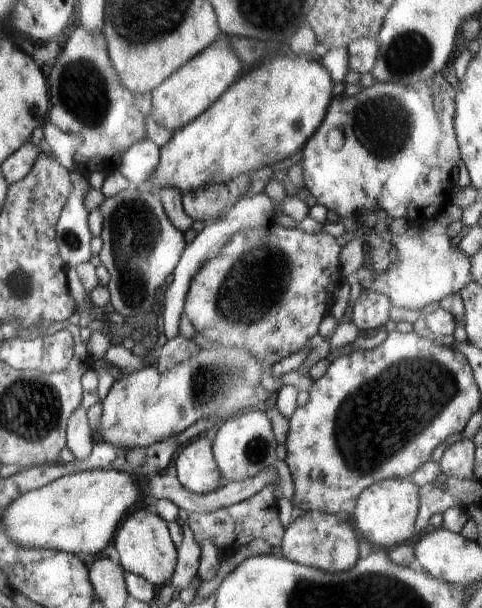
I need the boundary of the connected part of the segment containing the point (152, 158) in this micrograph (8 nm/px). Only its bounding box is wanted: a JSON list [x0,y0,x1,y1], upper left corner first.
[117,139,160,184]

